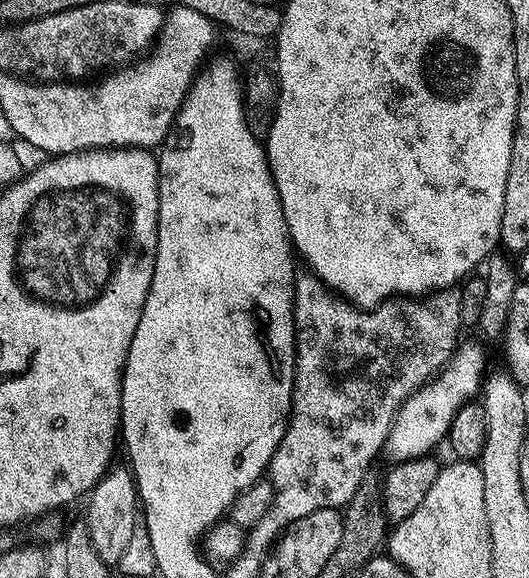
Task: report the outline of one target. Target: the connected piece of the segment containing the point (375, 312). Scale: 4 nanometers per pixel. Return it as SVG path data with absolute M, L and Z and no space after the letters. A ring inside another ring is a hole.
M305 274L305 276L297 275L295 277L295 280L294 280L294 303L292 305L292 322L294 325L294 367L292 370L291 407L288 410L288 414L286 417L286 423L284 425L284 437L282 437L280 439L280 444L274 450L274 454L270 458L270 462L268 463L268 467L266 469L267 479L269 479L269 478L272 479L272 488L274 491L276 491L276 493L274 493L272 496L272 505L270 505L269 508L265 510L264 517L262 517L261 520L257 522L256 529L254 529L252 533L251 533L251 531L249 531L247 533L247 536L246 536L247 551L249 548L249 550L252 552L260 552L261 551L260 553L263 553L265 551L265 549L267 549L269 547L269 545L271 545L273 543L273 541L275 541L277 539L277 537L279 537L280 533L283 532L285 528L290 527L292 525L292 523L294 523L295 520L297 520L298 518L306 518L306 514L314 514L314 510L322 510L323 508L335 508L337 510L340 510L340 509L343 509L345 506L351 504L354 497L357 495L357 493L359 493L356 491L359 490L360 483L363 482L364 475L367 474L368 467L370 467L372 464L372 459L375 458L376 454L378 456L381 453L383 444L385 443L385 441L388 440L388 430L389 430L390 426L392 425L392 423L394 422L394 418L396 417L397 410L400 409L402 407L402 405L404 405L404 403L406 402L406 398L408 396L411 396L413 392L416 392L424 384L427 384L428 381L431 380L432 377L435 376L436 373L440 371L440 369L442 367L441 366L442 363L445 363L445 362L451 360L452 354L453 354L453 352L456 351L456 349L458 347L458 341L461 339L462 334L454 334L454 330L442 330L442 332L440 332L440 330L434 330L434 334L432 334L432 332L430 332L430 336L432 336L432 338L430 338L430 340L422 340L422 344L420 344L420 348L418 348L418 344L414 344L414 342L408 342L408 340L406 340L406 338L408 338L408 336L406 336L406 326L404 326L404 324L406 324L406 310L408 310L408 308L398 308L398 306L408 306L408 298L389 298L389 299L377 304L375 308L370 308L370 309L365 310L365 309L356 307L356 305L354 305L354 304L349 304L347 300L333 294L330 291L330 289L328 289L326 287L326 285L323 284L321 282L321 280L319 280L317 278L317 276L313 276L311 274ZM402 354L404 354L404 356L406 356L406 354L410 354L410 360L412 360L412 354L414 354L414 360L416 360L416 362L418 362L418 366L412 366L412 364L410 364L410 366L406 366L406 364L404 364L404 356L402 356ZM424 356L426 356L426 368L422 368L422 366L420 366L420 360L422 360L422 358L424 358Z

